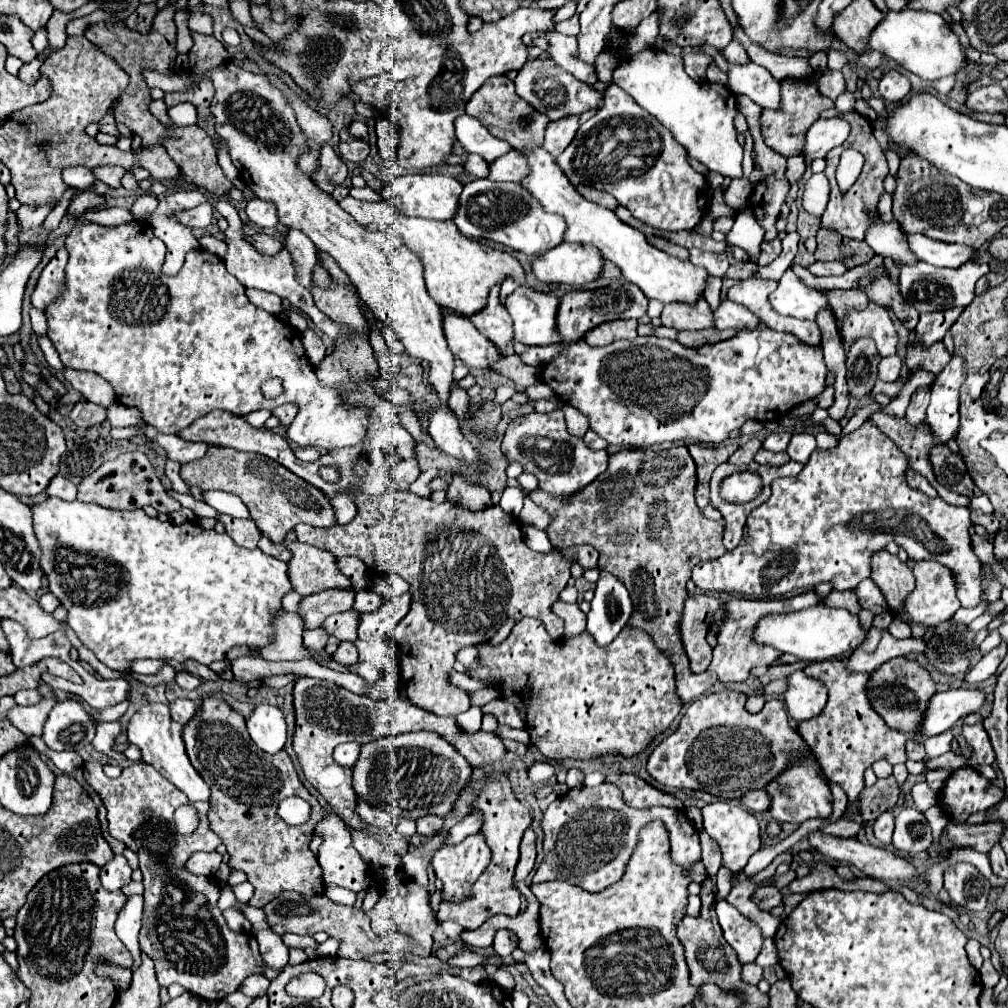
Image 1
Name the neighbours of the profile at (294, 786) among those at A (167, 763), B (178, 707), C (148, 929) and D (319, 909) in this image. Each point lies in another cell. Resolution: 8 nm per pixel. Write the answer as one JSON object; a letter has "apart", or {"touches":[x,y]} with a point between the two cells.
{"A":{"touches":[193,765]},"B":{"touches":[193,718]},"C":{"touches":[211,827]},"D":{"touches":[272,899]}}

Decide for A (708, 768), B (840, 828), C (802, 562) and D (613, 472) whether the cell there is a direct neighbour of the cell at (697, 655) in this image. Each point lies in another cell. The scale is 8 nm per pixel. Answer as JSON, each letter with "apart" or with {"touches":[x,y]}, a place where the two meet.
{"A":"apart","B":"apart","C":{"touches":[704,591]},"D":{"touches":[682,643]}}

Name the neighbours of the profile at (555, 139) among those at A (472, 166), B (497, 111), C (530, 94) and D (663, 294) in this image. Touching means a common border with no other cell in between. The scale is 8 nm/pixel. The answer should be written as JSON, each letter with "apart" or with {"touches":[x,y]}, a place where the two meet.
{"A":"apart","B":{"touches":[543,132]},"C":{"touches":[563,118]},"D":{"touches":[548,151]}}

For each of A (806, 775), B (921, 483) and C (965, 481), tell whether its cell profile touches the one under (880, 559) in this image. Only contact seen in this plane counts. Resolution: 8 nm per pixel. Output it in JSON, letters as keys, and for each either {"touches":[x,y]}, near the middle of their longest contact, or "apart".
{"A":"apart","B":"apart","C":"apart"}

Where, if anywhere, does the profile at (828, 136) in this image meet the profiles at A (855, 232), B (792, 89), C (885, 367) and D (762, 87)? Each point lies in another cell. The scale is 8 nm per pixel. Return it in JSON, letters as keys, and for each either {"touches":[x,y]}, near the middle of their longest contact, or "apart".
{"A":{"touches":[847,136]},"B":{"touches":[805,134]},"C":"apart","D":"apart"}

